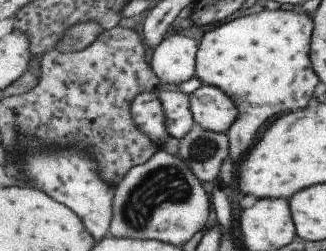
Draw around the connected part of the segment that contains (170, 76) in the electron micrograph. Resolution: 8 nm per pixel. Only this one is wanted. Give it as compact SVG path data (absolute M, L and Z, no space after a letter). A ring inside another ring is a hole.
M174 32L156 48L151 65L161 82L180 86L196 76L198 54L199 44L194 38Z

